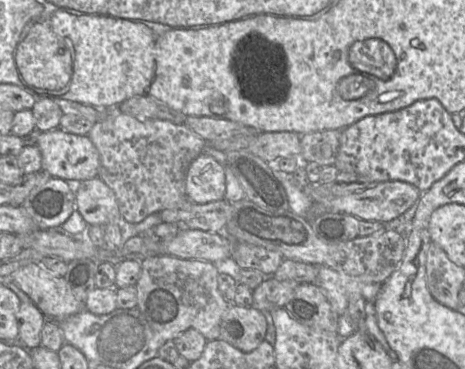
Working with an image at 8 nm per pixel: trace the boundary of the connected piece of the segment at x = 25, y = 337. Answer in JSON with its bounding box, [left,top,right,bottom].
[16,302,46,349]

